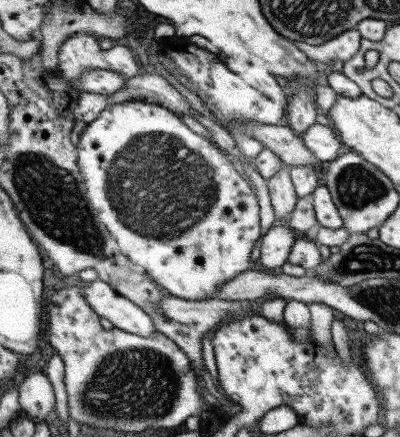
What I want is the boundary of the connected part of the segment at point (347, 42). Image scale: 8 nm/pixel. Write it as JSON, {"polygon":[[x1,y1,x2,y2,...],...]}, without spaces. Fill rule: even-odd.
{"polygon":[[351,28,339,32,339,35,324,41,321,45,309,45,301,41,292,42,310,60,322,65,333,59,346,62,358,50,360,39,356,28]]}

